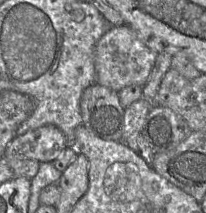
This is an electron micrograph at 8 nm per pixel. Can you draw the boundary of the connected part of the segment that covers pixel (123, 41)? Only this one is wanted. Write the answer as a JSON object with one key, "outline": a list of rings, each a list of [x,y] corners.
{"outline":[[[129,26],[110,27],[95,46],[96,84],[116,92],[130,85],[144,86],[149,79],[157,54],[147,47]]]}

